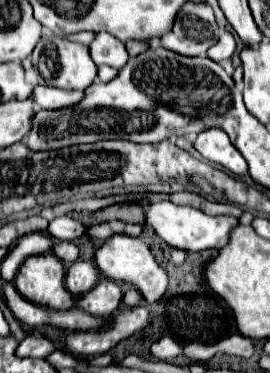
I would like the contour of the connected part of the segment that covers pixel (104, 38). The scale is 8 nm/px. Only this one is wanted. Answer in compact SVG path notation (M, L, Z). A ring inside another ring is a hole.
M98 32L96 40L90 44L90 56L96 66L106 64L116 70L120 70L128 62L128 52L124 44L108 32Z

